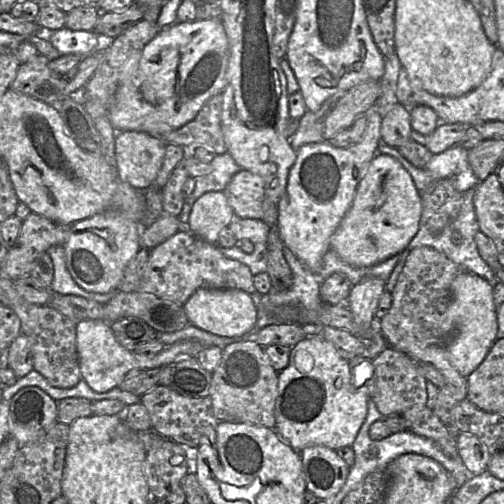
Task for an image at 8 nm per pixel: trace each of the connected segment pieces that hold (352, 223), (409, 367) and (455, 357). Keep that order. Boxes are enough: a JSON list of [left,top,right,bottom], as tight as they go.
[[330,152,422,266],[370,346,427,416],[447,271,497,377]]

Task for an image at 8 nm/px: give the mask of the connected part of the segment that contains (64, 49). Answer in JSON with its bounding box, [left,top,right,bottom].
[49,27,99,55]

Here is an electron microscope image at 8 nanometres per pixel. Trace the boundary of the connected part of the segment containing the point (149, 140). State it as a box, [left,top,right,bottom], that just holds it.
[115,132,165,190]

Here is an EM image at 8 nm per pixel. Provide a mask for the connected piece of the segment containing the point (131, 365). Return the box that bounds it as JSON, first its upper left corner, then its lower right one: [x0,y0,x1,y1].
[76,320,204,393]

